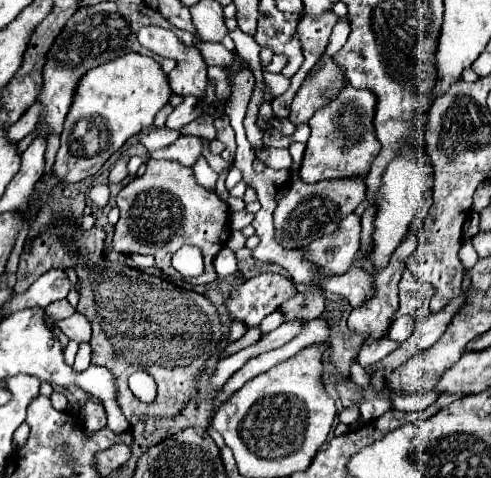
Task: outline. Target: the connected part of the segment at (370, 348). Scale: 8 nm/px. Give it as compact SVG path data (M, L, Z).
M387 337L380 340L365 340L358 353L358 361L365 369L392 353L400 344Z

